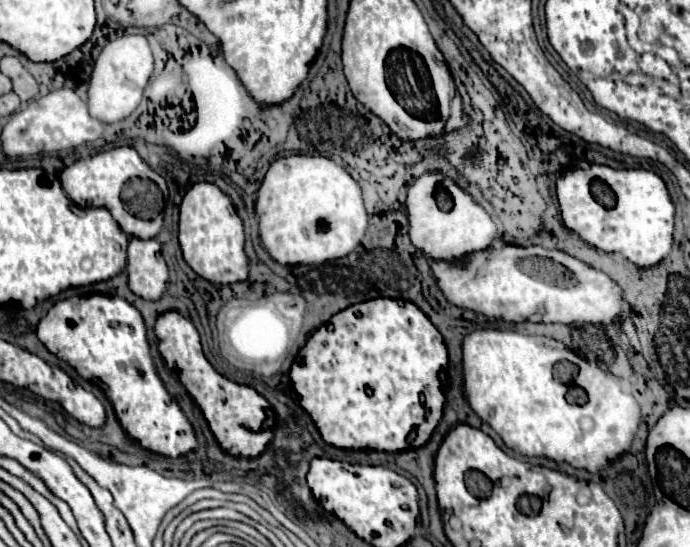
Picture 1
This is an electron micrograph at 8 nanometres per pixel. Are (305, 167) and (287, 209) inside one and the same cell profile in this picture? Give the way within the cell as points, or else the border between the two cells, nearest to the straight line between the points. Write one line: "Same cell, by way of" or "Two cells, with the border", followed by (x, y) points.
Same cell, by way of (289, 187)

